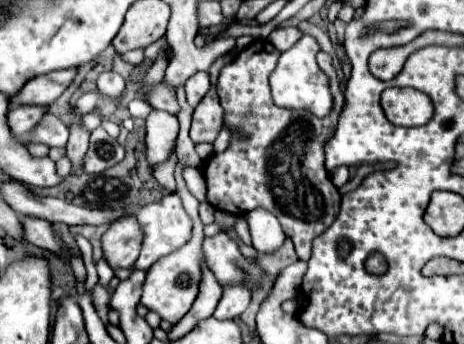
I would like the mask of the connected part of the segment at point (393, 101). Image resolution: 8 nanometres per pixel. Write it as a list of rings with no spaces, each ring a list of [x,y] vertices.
[[[386,89],[382,93],[382,109],[390,123],[402,127],[426,125],[434,113],[430,97],[416,89]]]

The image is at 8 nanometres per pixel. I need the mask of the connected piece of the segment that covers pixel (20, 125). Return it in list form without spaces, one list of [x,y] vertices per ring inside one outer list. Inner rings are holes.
[[[20,105],[8,113],[8,123],[10,129],[16,137],[26,137],[32,133],[32,129],[38,125],[38,121],[44,117],[48,107],[40,105]]]

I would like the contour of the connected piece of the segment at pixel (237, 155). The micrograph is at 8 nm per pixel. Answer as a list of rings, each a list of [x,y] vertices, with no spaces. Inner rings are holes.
[[[254,39],[248,49],[242,49],[238,57],[220,71],[216,91],[224,107],[224,123],[230,123],[230,127],[238,129],[246,139],[234,139],[224,153],[210,155],[204,163],[204,177],[208,183],[208,201],[214,209],[236,217],[258,207],[268,209],[278,217],[286,237],[294,241],[300,261],[308,261],[312,241],[332,225],[340,209],[340,193],[324,167],[324,145],[336,131],[344,95],[332,67],[332,57],[320,51],[316,61],[330,80],[334,98],[332,113],[314,117],[304,111],[274,105],[268,77],[278,57],[280,51],[268,39]]]

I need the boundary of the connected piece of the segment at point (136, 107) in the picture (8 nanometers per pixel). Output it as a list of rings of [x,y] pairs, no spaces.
[[[132,99],[132,101],[128,103],[128,113],[130,113],[132,117],[146,117],[150,111],[152,111],[152,107],[150,107],[148,103],[144,103],[142,99]]]

